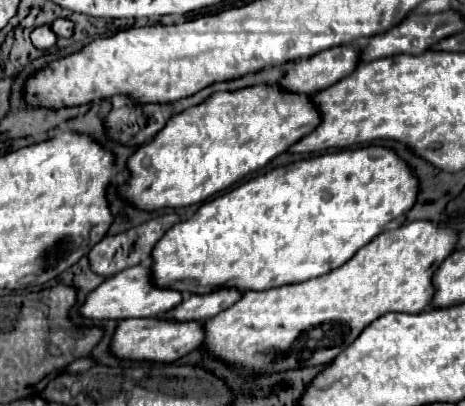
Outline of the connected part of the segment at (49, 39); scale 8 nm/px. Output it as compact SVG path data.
M50 25L36 27L36 29L32 31L32 43L34 43L34 47L38 47L38 49L50 49L50 47L56 43L56 35L52 33Z

